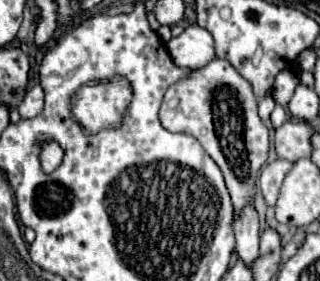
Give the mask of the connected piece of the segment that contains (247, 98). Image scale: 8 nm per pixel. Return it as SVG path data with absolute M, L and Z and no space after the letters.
M214 59L190 77L168 87L158 111L160 123L172 133L188 133L196 137L204 151L220 167L230 191L236 213L244 201L254 201L254 185L260 167L268 159L268 129L258 117L256 95L252 85L224 59Z

